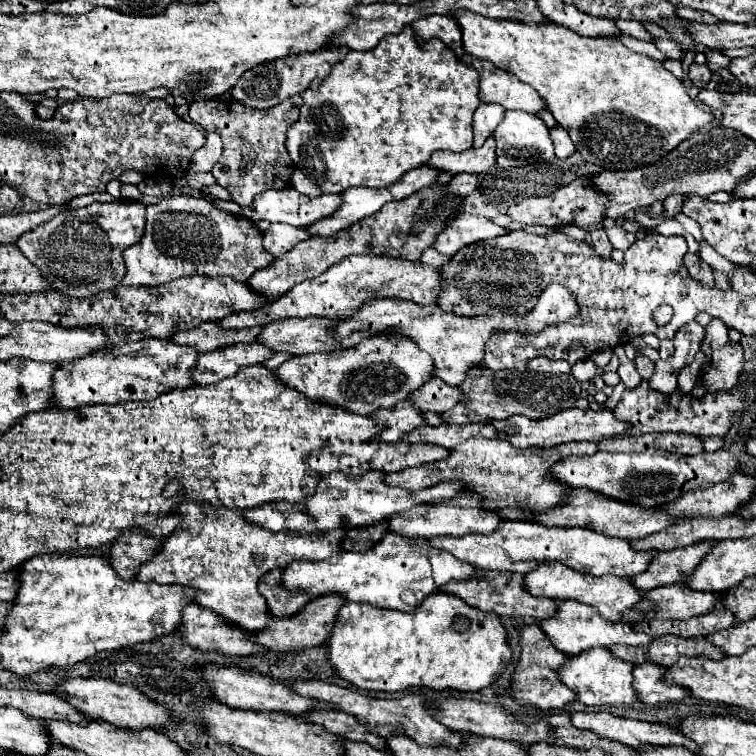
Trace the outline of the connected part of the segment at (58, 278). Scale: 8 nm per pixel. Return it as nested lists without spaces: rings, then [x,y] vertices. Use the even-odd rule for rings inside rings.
[[[140,200],[94,202],[84,208],[68,210],[50,222],[22,234],[16,242],[20,252],[40,268],[40,272],[68,296],[92,296],[100,290],[114,290],[124,274],[124,250],[144,236],[146,206]]]

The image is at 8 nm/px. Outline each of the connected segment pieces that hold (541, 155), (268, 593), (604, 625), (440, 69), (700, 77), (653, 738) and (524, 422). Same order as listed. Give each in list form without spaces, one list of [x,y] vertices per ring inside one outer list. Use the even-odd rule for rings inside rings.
[[[508,110],[504,114],[504,120],[494,132],[496,138],[496,156],[498,156],[498,166],[502,168],[516,168],[516,166],[528,166],[528,164],[538,164],[538,162],[554,162],[554,144],[550,138],[550,128],[534,114],[520,112],[520,110]]]
[[[274,568],[268,574],[264,574],[264,578],[260,580],[260,592],[268,598],[272,616],[290,618],[300,608],[304,608],[312,598],[302,590],[298,592],[288,590],[282,582],[282,572],[284,572],[282,568]]]
[[[564,600],[564,602],[558,602],[558,612],[554,618],[548,618],[548,620],[542,620],[540,622],[540,628],[544,630],[544,634],[552,640],[552,644],[570,654],[570,656],[576,656],[580,654],[582,650],[588,650],[588,648],[594,648],[594,646],[616,646],[616,644],[626,644],[626,646],[644,646],[644,644],[650,644],[654,638],[650,638],[648,634],[644,632],[634,632],[630,624],[622,624],[622,622],[608,622],[602,618],[602,614],[598,610],[594,610],[592,606],[586,606],[582,602],[572,602],[572,600]]]
[[[406,24],[400,34],[384,38],[372,50],[366,50],[366,52],[348,52],[342,62],[338,62],[338,64],[332,66],[330,76],[324,78],[324,80],[314,80],[302,92],[302,98],[304,98],[304,106],[300,108],[300,120],[298,120],[298,124],[292,126],[292,130],[288,130],[286,150],[288,150],[294,166],[298,170],[302,170],[322,190],[322,194],[342,194],[344,190],[348,190],[352,186],[370,186],[370,188],[388,186],[396,178],[400,178],[404,172],[412,170],[416,166],[426,164],[436,150],[456,150],[456,152],[462,152],[462,150],[472,148],[472,138],[474,138],[474,132],[472,132],[472,114],[474,114],[476,106],[480,104],[480,98],[478,98],[478,72],[474,68],[462,64],[460,58],[456,58],[456,54],[452,54],[452,50],[448,50],[448,46],[444,46],[444,42],[440,42],[438,38],[430,38],[430,40],[426,40],[426,42],[420,44],[418,38],[416,38],[416,34],[414,34],[414,28],[410,24]]]
[[[692,64],[690,70],[688,70],[688,76],[690,76],[690,80],[692,80],[696,86],[702,86],[702,88],[704,88],[704,86],[712,80],[714,72],[712,72],[706,64]]]
[[[572,712],[570,722],[574,728],[590,730],[602,738],[610,738],[632,748],[650,744],[650,746],[684,746],[692,752],[698,750],[692,740],[688,740],[680,732],[674,732],[670,726],[618,718],[610,712]]]
[[[570,408],[570,410],[560,410],[560,414],[554,414],[552,418],[544,418],[540,422],[532,422],[524,416],[512,416],[506,420],[496,420],[492,422],[494,428],[500,432],[500,438],[512,442],[516,448],[530,448],[530,446],[542,446],[542,448],[556,448],[566,442],[578,442],[578,440],[590,440],[590,442],[602,442],[606,438],[614,436],[624,436],[626,430],[632,428],[630,422],[618,420],[612,410],[580,410],[580,408]]]

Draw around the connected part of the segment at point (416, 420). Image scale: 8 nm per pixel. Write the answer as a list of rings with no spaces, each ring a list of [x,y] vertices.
[[[400,402],[400,406],[392,406],[388,410],[378,410],[376,414],[370,414],[378,422],[388,422],[388,430],[380,434],[382,442],[402,442],[406,434],[412,430],[426,426],[424,412],[416,408],[412,402]]]

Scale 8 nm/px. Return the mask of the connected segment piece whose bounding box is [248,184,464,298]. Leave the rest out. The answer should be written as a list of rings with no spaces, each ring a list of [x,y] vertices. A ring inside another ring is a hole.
[[[434,184],[426,186],[412,196],[396,202],[388,202],[376,214],[358,220],[356,224],[332,234],[332,236],[312,236],[304,242],[298,242],[290,252],[276,258],[270,266],[256,270],[256,274],[248,280],[256,292],[266,294],[268,298],[280,298],[292,286],[316,278],[326,272],[332,264],[340,262],[352,254],[380,254],[390,258],[404,258],[404,260],[420,260],[422,252],[436,244],[440,232],[448,228],[448,222],[460,214],[458,206],[464,202],[462,196],[454,194],[448,184]]]

